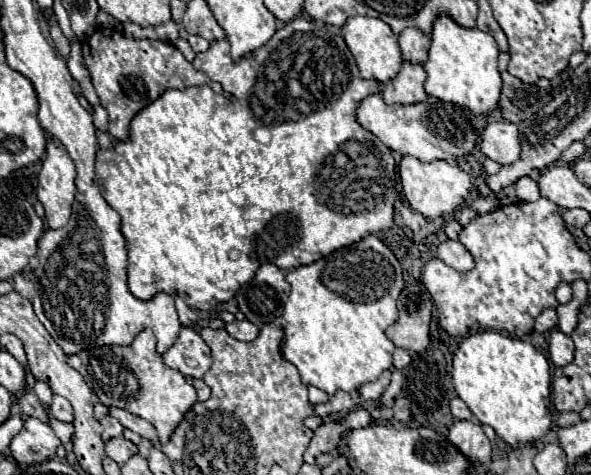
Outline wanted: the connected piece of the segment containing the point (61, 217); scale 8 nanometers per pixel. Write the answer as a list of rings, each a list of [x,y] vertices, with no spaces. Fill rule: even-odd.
[[[47,135],[47,155],[39,171],[37,197],[45,207],[49,229],[61,229],[71,217],[71,205],[77,193],[75,165],[57,139]]]

